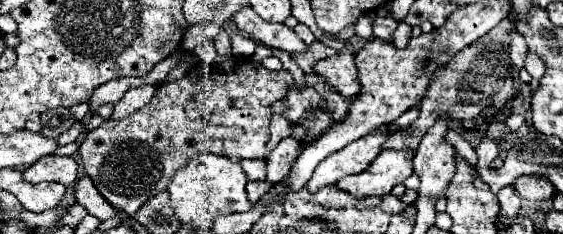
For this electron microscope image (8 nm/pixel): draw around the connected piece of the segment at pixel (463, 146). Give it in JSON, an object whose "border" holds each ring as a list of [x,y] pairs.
{"border":[[[450,130],[446,134],[446,140],[449,144],[456,148],[459,154],[463,155],[469,164],[471,164],[471,167],[473,168],[473,177],[479,177],[476,165],[478,156],[469,142],[467,142],[458,132],[454,130]]]}

